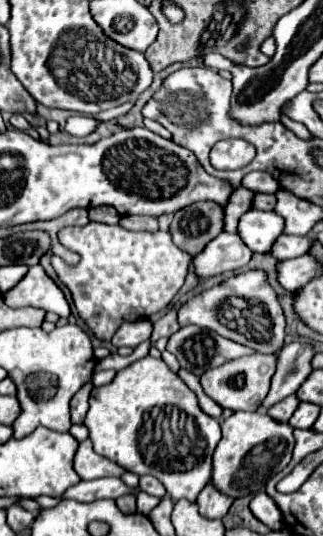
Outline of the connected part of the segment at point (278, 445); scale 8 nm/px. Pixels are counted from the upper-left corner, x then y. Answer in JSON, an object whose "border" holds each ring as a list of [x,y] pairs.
{"border":[[[236,411],[220,425],[222,425],[222,439],[214,451],[214,469],[212,469],[212,485],[220,493],[226,493],[232,499],[258,493],[264,489],[268,481],[268,471],[272,477],[274,465],[276,473],[280,473],[290,463],[294,437],[292,427],[288,423],[276,423],[264,411],[254,413]]]}

